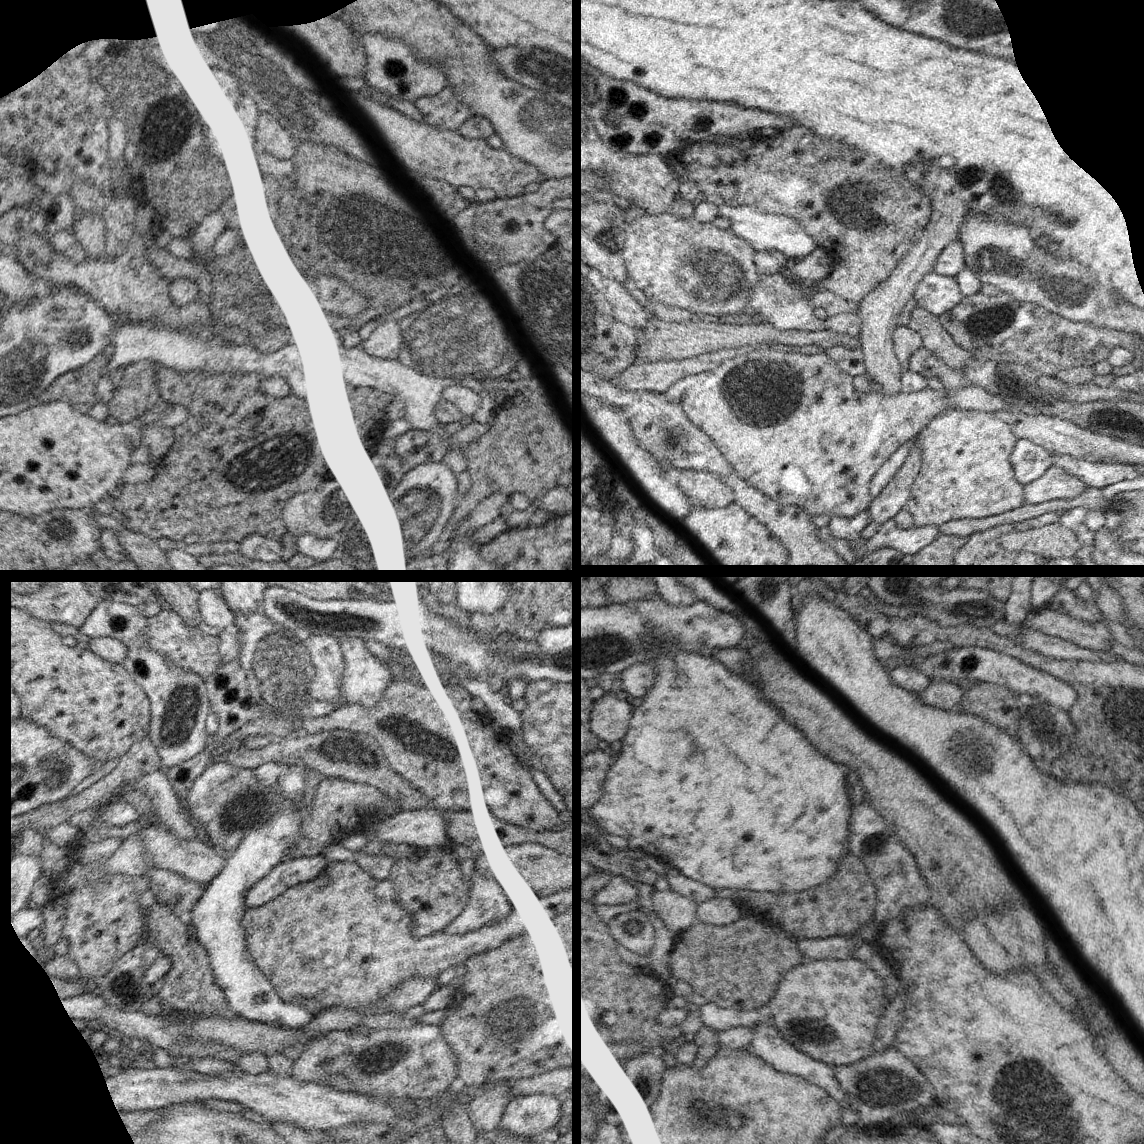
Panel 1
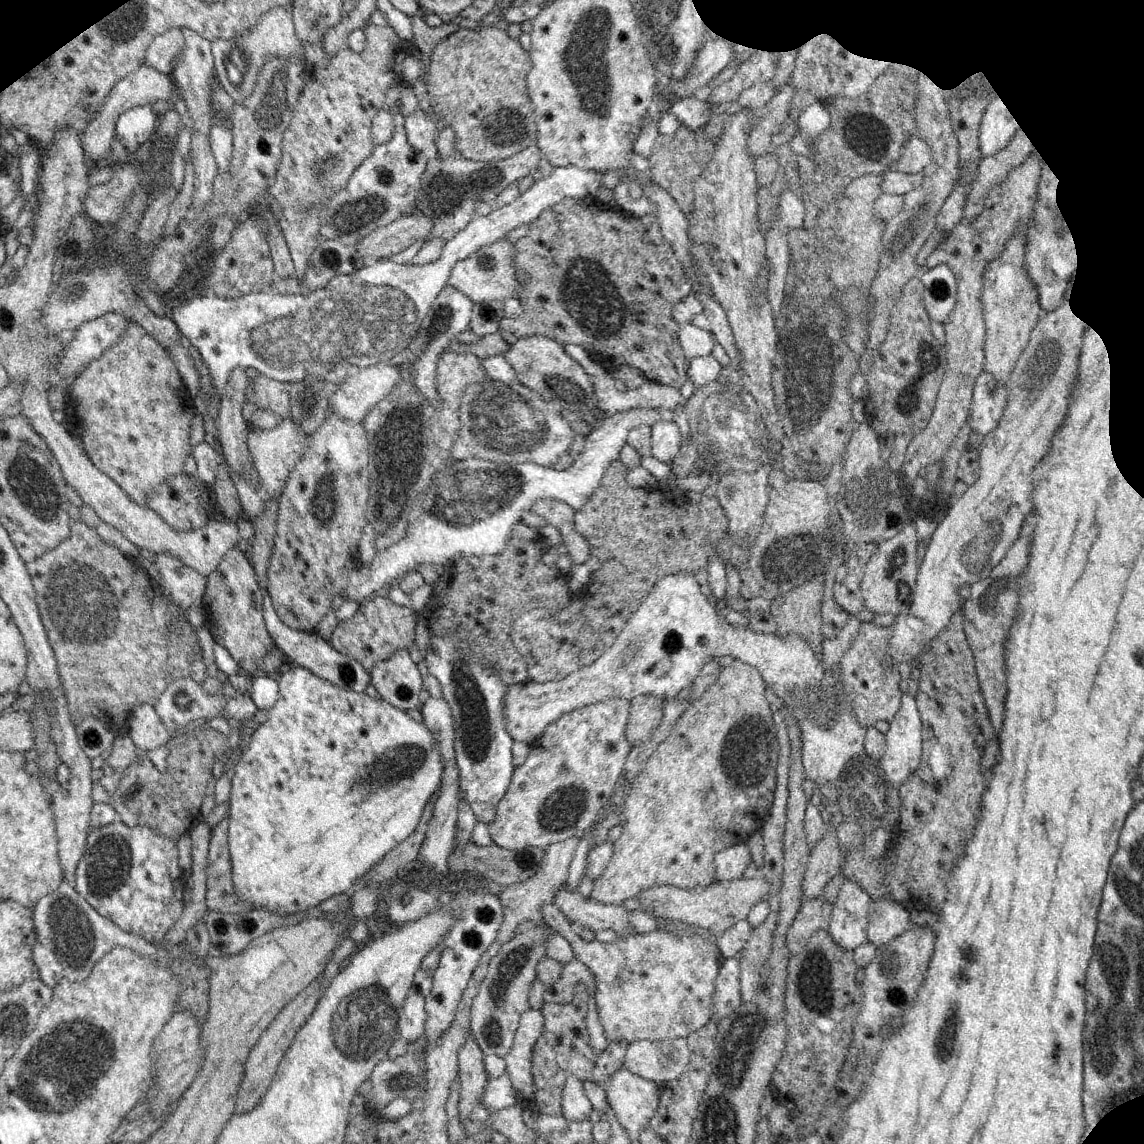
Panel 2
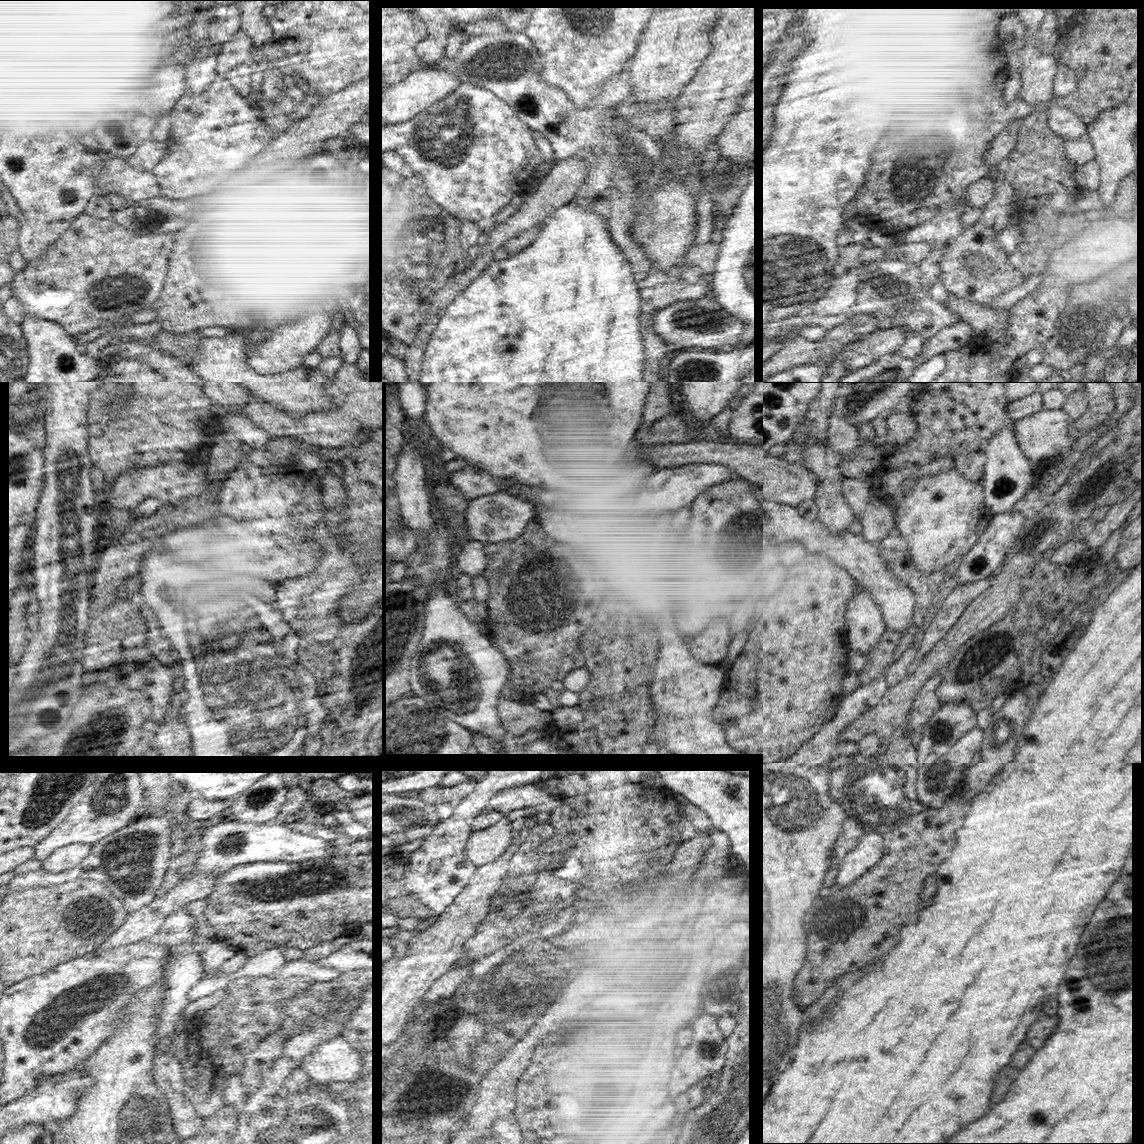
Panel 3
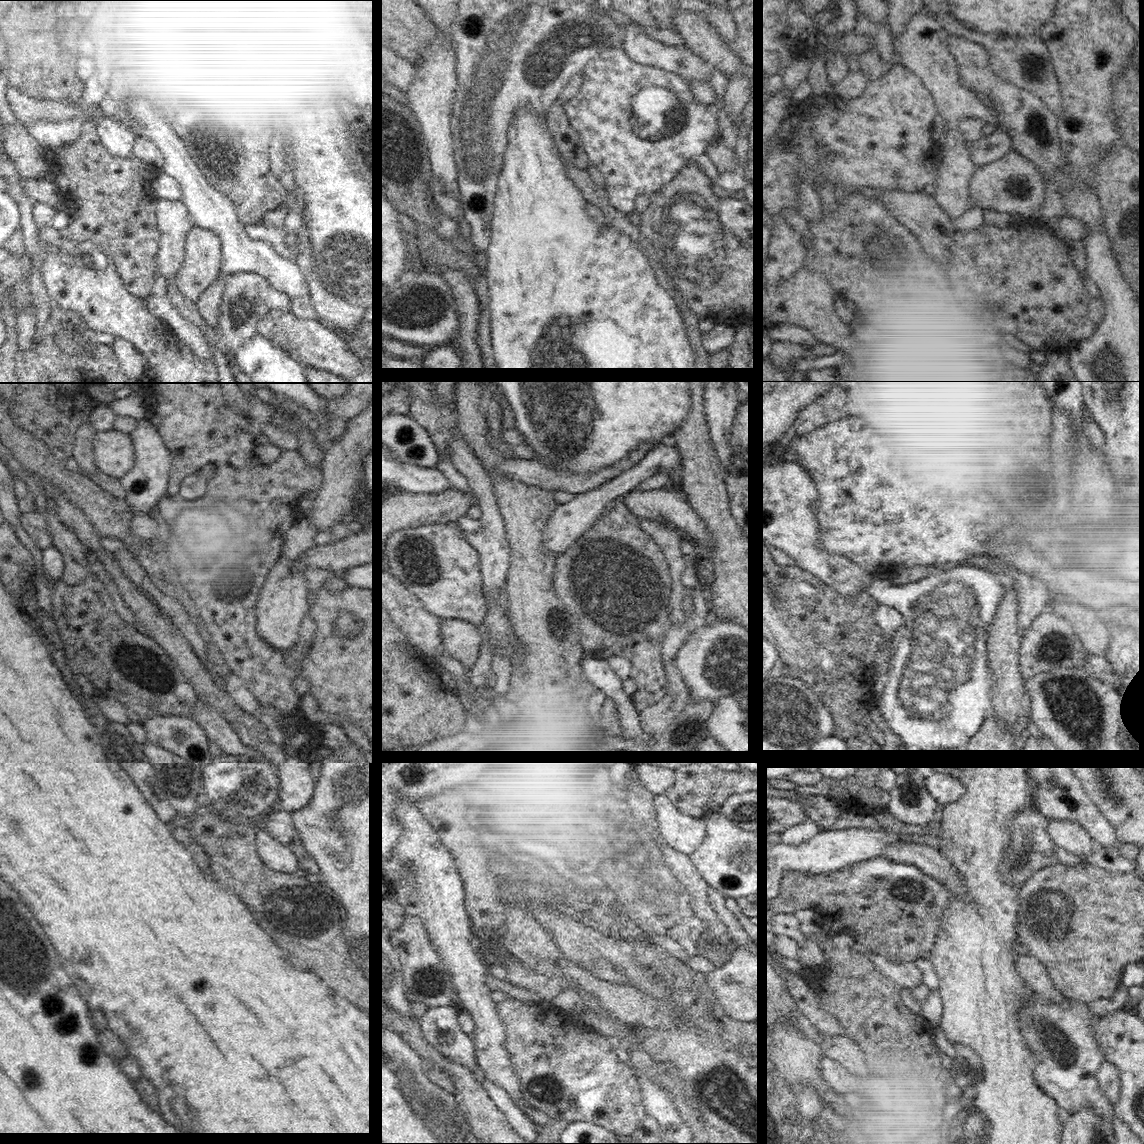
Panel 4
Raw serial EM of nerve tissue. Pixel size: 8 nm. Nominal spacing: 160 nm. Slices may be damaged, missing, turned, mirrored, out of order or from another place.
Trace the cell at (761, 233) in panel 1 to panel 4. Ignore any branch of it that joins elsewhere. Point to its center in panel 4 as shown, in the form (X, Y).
(281, 858)

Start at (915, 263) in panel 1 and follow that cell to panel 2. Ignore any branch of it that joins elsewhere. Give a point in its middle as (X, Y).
(717, 905)

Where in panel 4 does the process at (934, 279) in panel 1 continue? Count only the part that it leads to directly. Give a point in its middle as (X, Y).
(181, 735)

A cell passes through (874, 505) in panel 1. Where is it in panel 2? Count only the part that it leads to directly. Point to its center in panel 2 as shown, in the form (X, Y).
(584, 914)

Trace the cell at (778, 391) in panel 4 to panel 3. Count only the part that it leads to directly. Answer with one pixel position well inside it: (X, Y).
(223, 364)

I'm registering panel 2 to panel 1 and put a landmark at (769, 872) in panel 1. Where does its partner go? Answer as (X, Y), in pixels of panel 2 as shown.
(252, 829)

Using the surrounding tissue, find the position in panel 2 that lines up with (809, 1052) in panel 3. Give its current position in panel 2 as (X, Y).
(1009, 563)

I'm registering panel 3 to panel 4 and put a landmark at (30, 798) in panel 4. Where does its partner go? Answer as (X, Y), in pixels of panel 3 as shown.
(1069, 803)

